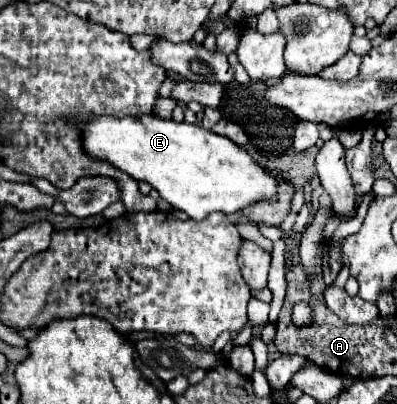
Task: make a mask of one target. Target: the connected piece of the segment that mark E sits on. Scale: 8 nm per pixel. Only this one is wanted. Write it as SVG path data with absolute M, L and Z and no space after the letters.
M140 115L140 117L124 117L124 119L114 119L114 117L92 117L92 123L84 127L84 149L88 151L90 157L104 159L112 163L114 167L122 169L124 173L132 175L136 181L148 181L162 199L166 199L174 209L184 211L190 219L204 219L212 211L220 211L224 215L234 215L254 203L260 201L270 201L274 203L278 199L278 187L282 181L288 181L284 175L276 175L262 165L258 165L250 153L236 143L228 141L222 135L216 135L212 131L206 131L198 125L188 125L188 123L174 123L162 121L156 115Z

